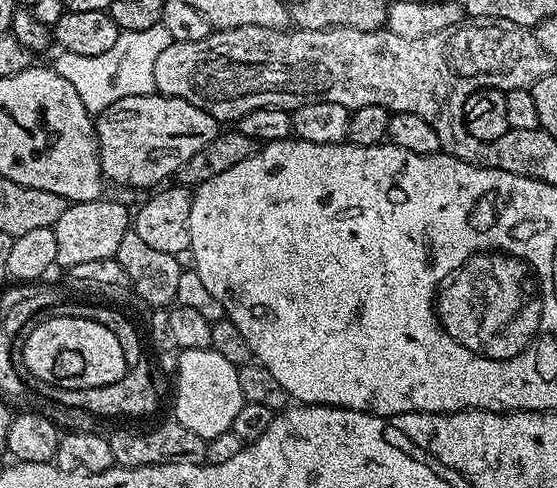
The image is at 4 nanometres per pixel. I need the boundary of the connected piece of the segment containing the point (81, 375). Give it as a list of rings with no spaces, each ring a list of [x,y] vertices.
[[[53,314],[52,319],[48,318],[41,318],[24,336],[22,342],[22,367],[27,374],[29,371],[33,375],[33,380],[62,389],[94,389],[98,385],[110,385],[127,373],[129,365],[126,357],[122,357],[118,339],[104,325],[98,325],[98,321],[69,315]]]

